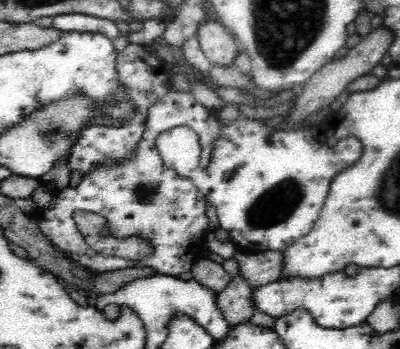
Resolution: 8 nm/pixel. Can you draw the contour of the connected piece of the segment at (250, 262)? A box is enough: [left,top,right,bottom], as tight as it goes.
[233,250,284,288]

